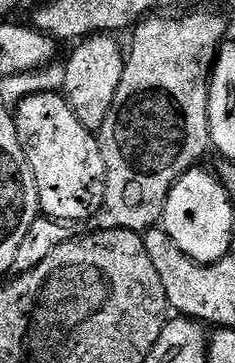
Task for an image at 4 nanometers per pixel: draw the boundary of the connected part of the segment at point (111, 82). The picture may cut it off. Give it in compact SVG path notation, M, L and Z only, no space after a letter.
M110 33L91 35L79 42L78 47L70 55L66 63L66 72L62 75L61 94L68 101L72 113L88 130L97 132L108 117L108 109L112 109L112 101L116 101L116 89L120 89L120 80L124 78L124 65L127 52L117 43Z

